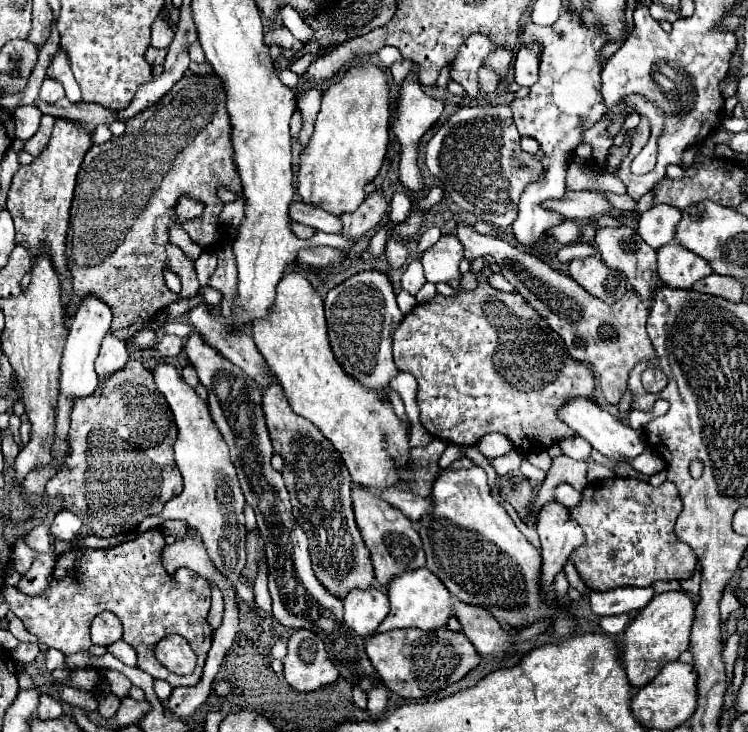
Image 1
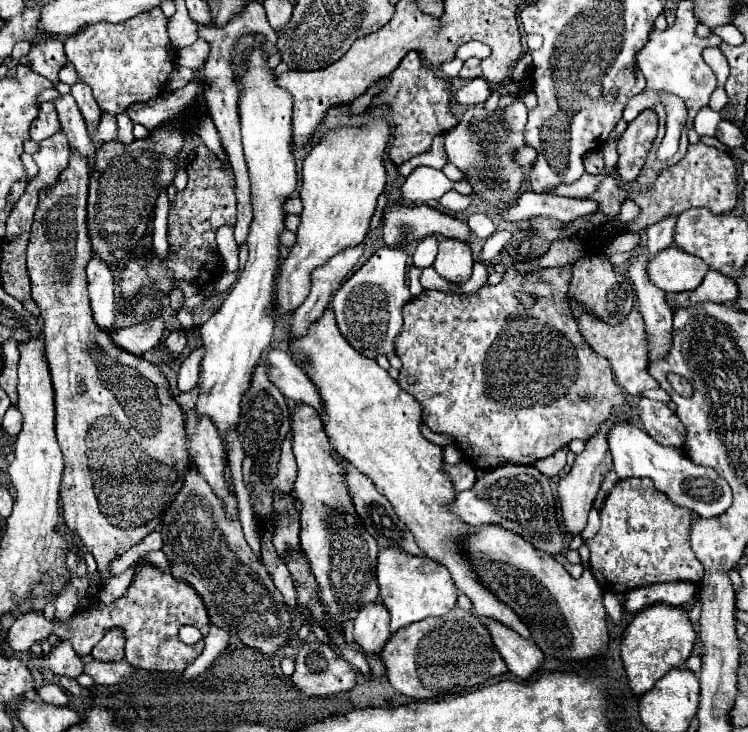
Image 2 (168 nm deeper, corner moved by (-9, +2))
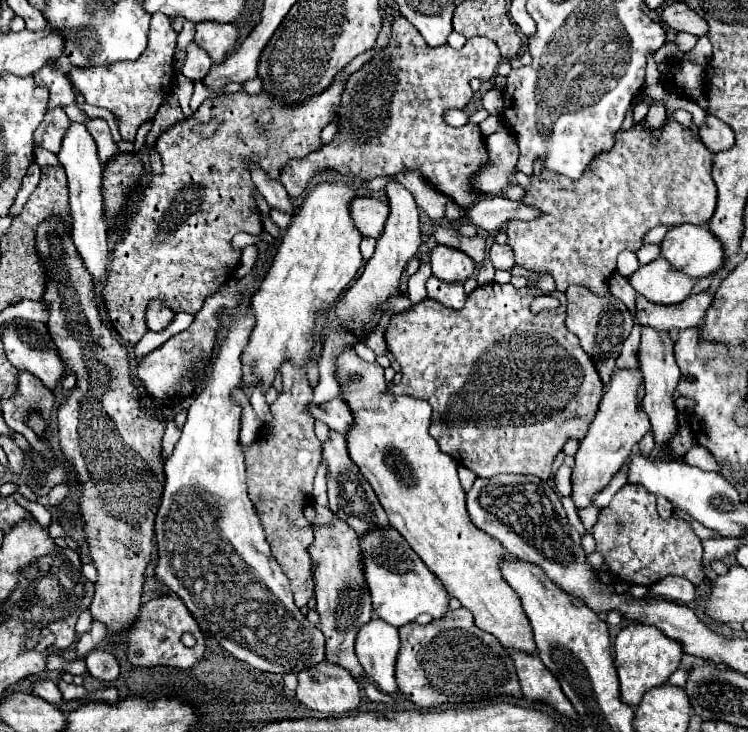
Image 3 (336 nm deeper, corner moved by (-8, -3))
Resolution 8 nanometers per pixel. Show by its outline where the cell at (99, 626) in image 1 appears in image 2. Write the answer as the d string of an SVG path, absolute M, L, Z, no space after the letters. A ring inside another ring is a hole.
M110 629L104 639L90 653L98 661L120 661L124 659L124 633L120 629Z

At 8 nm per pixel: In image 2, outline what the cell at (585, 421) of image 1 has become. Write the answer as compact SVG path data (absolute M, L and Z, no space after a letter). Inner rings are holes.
M618 423L608 433L608 443L614 459L614 471L620 479L628 477L648 477L654 487L668 495L668 499L680 507L688 507L702 519L722 515L732 503L730 485L712 469L704 465L696 465L682 449L664 447L656 443L648 433L640 431L632 423Z

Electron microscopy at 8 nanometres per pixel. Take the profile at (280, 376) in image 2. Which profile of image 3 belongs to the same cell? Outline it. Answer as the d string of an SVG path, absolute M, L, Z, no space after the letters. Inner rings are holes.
M333 398L333 400L319 404L319 406L309 404L307 410L315 420L325 422L331 430L341 432L341 434L345 434L353 424L353 416L351 416L347 404L341 398Z

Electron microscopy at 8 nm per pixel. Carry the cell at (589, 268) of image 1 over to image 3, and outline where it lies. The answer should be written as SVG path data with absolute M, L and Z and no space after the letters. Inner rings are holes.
M569 286L567 296L567 328L579 338L581 348L593 358L601 380L607 384L615 372L615 360L621 354L621 346L631 334L633 316L627 306L615 296L597 296L585 286Z

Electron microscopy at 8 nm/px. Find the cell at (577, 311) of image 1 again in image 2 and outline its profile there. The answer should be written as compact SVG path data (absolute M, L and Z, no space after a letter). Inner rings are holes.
M570 301L570 307L576 315L576 321L578 321L578 327L580 327L580 333L582 337L586 337L588 345L602 357L606 357L616 373L616 379L618 383L630 393L630 395L636 395L640 397L642 391L646 389L658 389L660 383L648 375L648 359L646 359L646 353L648 353L648 343L646 343L646 333L644 333L644 319L640 317L638 309L634 309L626 319L624 323L620 325L606 325L598 319L592 319L588 317L588 313L584 313L584 309L580 309L574 301Z

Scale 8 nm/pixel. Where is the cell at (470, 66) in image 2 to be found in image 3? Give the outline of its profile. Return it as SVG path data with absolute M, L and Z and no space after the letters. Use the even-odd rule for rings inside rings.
M397 10L393 12L395 20L389 44L361 70L353 72L345 86L335 140L319 152L289 162L281 170L279 180L291 198L301 196L313 172L323 168L365 180L415 168L437 186L439 192L459 202L459 206L469 206L477 200L479 192L471 188L469 180L487 162L485 140L481 138L479 125L449 126L445 112L463 108L471 100L471 78L487 80L497 72L497 64L501 62L499 50L493 44L475 40L467 40L461 50L453 50L451 46L429 48L423 38L419 38L419 32Z

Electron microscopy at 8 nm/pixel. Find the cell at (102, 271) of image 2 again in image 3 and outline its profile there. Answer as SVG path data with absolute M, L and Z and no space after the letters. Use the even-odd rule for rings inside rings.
M71 122L67 128L67 136L63 138L61 150L57 154L59 162L63 164L69 180L69 194L71 194L71 220L73 220L73 242L85 262L85 268L89 274L103 282L107 276L107 264L109 264L109 246L107 246L107 224L103 220L103 196L101 196L101 178L103 178L103 166L99 164L97 146L93 136L87 132L87 128L79 122Z

